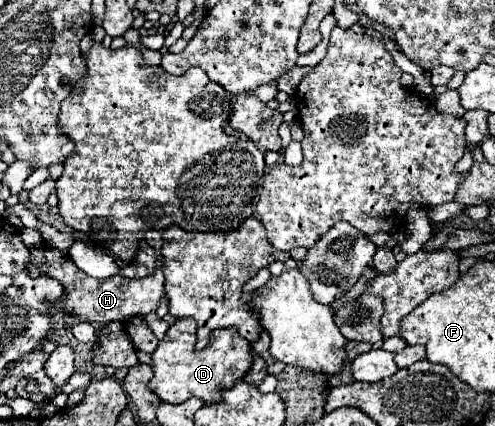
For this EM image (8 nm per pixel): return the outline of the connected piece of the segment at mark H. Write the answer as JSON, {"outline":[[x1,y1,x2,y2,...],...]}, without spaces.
{"outline":[[32,249,30,259,30,277,38,277,40,273,46,273,58,281,62,281,66,289,66,299,62,297,58,301,60,309,66,309,66,313,76,315,82,321,98,321,100,325,108,325,110,321,120,321,126,317,136,315,148,315,158,309,160,299,164,297,164,275,162,275,162,255,156,255,156,271,152,275,146,275,144,279,124,279,120,275,108,277,108,279,94,279,80,271,64,253,58,253,54,249]]}

